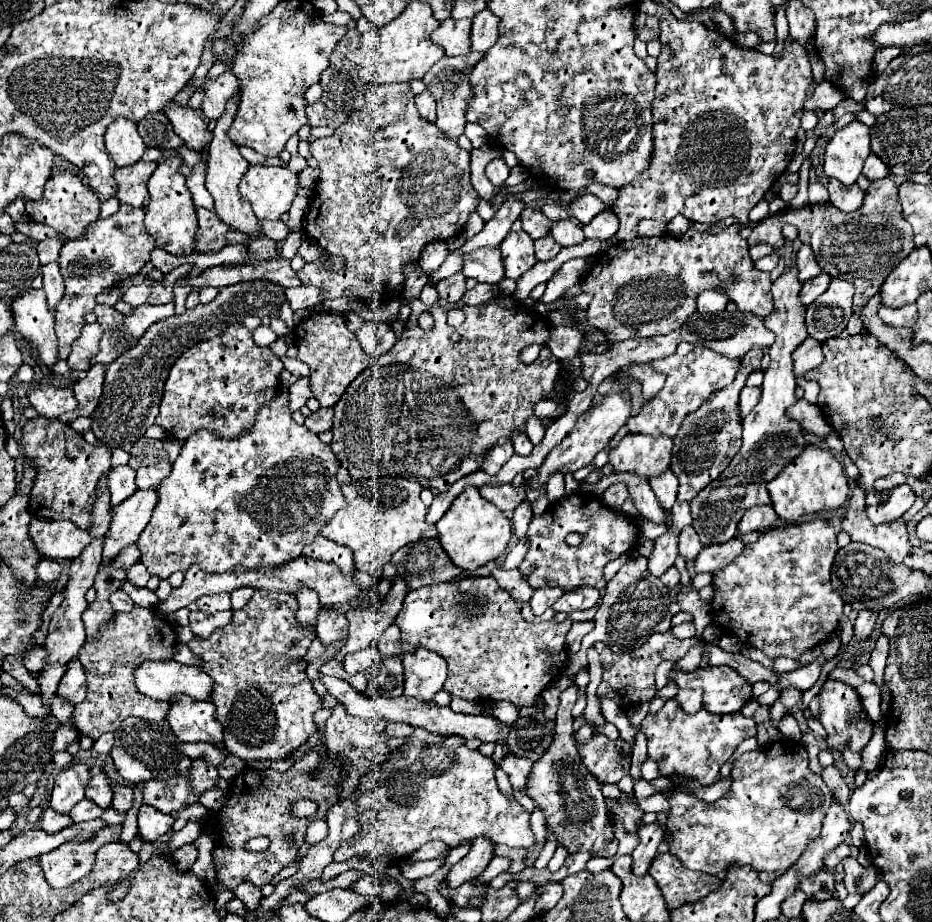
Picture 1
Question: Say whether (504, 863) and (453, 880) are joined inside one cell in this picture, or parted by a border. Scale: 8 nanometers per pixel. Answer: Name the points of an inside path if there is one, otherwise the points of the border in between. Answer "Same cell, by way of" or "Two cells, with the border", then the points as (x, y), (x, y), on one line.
Two cells, with the border (474, 882), (474, 878), (477, 878), (486, 870), (490, 862), (495, 858), (495, 855)

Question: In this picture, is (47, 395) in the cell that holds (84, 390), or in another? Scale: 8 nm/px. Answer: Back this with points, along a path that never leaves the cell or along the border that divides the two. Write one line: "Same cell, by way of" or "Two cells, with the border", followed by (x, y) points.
Two cells, with the border (59, 419), (61, 415), (71, 412), (72, 410), (75, 410), (76, 406), (78, 405), (78, 401), (74, 396), (74, 391), (72, 390), (72, 388)

